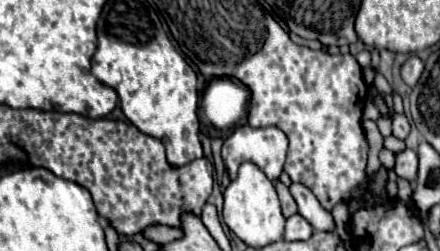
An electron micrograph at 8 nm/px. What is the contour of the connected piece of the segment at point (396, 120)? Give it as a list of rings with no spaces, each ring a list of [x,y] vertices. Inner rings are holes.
[[[395,114],[393,116],[393,136],[399,140],[405,140],[411,132],[411,126],[407,122],[407,118],[403,114]]]

